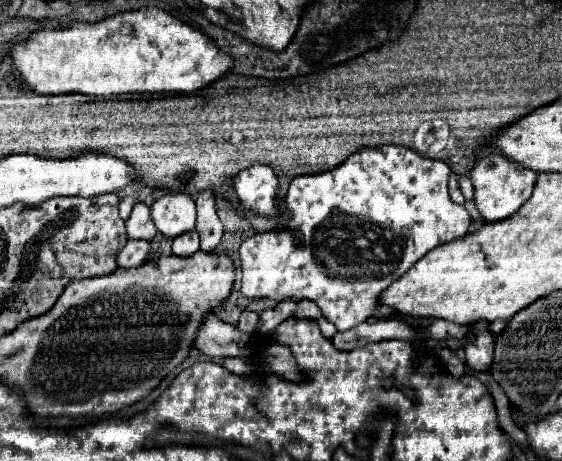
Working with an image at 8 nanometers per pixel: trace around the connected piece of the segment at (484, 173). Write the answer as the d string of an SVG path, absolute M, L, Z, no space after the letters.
M493 152L493 154L483 156L477 162L477 166L471 170L469 178L473 182L473 192L475 192L473 200L475 200L479 214L487 222L497 222L497 220L507 218L513 212L517 212L525 204L525 200L529 200L535 180L537 180L537 172L531 168L523 168L521 164L503 156L501 152Z

